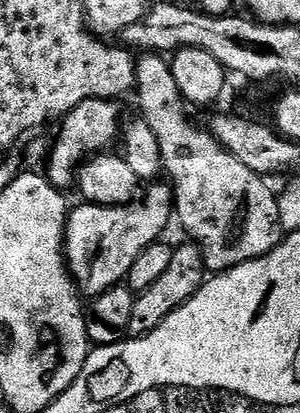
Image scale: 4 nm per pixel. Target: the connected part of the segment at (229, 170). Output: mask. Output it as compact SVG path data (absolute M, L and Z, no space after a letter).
M141 53L135 61L137 66L136 97L141 119L152 126L156 142L160 142L160 154L165 175L172 181L174 189L174 210L176 220L182 223L189 239L201 248L204 262L211 273L228 272L249 260L267 256L284 239L280 226L280 206L275 189L270 189L267 177L254 173L243 162L234 158L224 146L211 136L205 127L197 128L190 121L188 105L182 99L175 75L172 74L169 61L159 53Z

